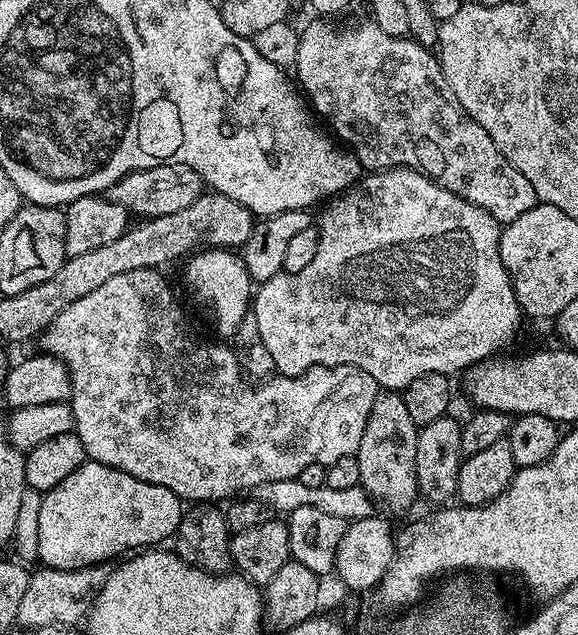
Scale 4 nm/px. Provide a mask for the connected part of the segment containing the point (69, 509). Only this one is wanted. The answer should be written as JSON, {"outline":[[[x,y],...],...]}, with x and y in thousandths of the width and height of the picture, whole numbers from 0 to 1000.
{"outline":[[[149,724],[126,748],[74,778],[67,883],[83,896],[145,896],[190,885],[190,877],[280,860],[301,847],[318,806],[318,791],[292,767],[272,767],[202,735]]]}

